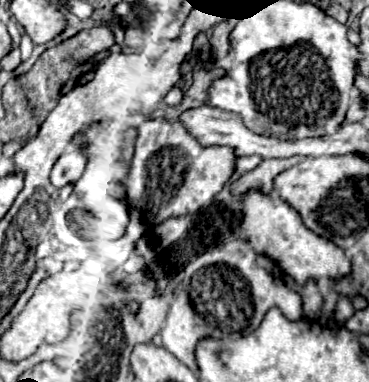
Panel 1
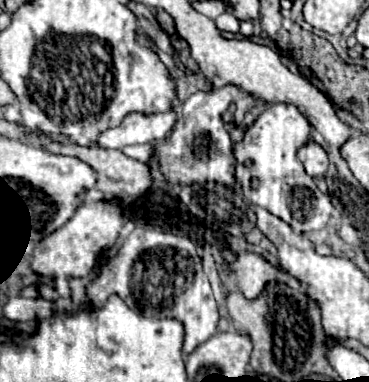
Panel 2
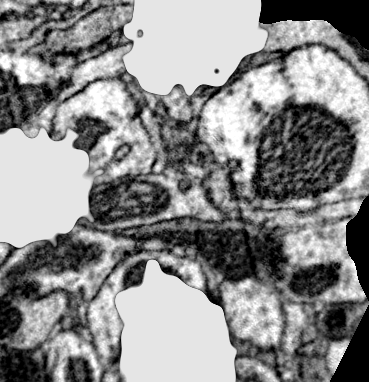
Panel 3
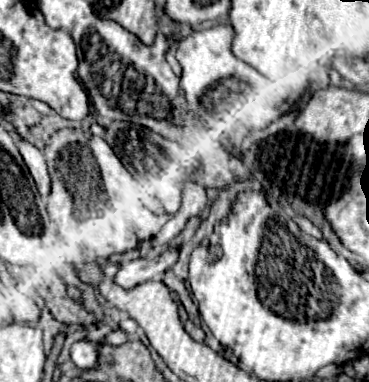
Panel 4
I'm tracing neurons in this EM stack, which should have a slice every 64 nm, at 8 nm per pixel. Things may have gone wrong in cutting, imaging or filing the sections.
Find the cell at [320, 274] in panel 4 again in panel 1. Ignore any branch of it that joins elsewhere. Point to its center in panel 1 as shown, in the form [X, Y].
[292, 68]

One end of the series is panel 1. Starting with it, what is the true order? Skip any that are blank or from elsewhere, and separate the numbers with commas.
1, 2, 3, 4

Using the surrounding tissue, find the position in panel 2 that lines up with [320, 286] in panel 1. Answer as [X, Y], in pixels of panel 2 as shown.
[67, 274]

